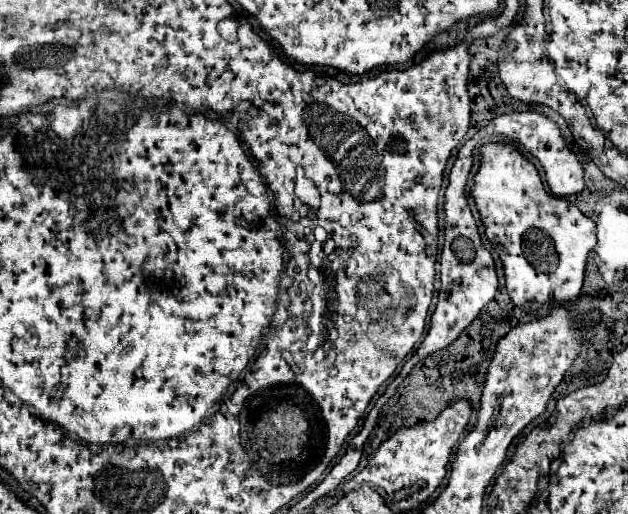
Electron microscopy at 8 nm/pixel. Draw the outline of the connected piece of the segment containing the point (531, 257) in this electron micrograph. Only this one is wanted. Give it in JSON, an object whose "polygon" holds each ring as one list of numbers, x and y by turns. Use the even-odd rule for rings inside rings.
{"polygon":[[484,144,480,148,482,164,474,178,472,196,484,224,486,238,500,256,506,274,506,290,516,307,527,312,536,312,547,302,570,302,576,304,582,294,586,258,596,246,596,228,574,204,564,198,550,196,540,180,540,174,532,162,528,162,510,144]]}

